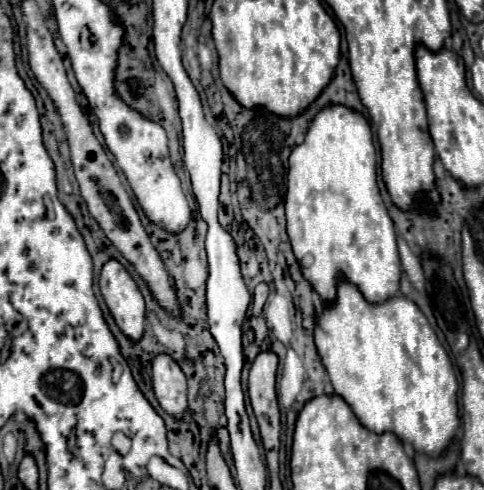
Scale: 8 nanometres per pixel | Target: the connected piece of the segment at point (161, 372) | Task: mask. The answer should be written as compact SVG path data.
M169 355L153 359L153 391L165 413L181 421L187 413L187 379Z

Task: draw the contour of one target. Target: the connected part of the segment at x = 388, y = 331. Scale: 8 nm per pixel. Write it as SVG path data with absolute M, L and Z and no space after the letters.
M339 279L339 283L335 285L337 287L337 295L333 301L325 301L321 311L315 313L315 347L317 347L317 353L321 357L321 363L323 367L327 369L329 373L329 379L333 383L333 389L337 395L341 395L347 405L353 409L353 413L357 415L357 419L373 433L385 433L385 431L391 431L395 433L403 443L411 443L413 449L421 451L421 453L429 453L429 455L439 455L445 451L445 447L449 445L449 441L455 437L455 433L459 431L459 407L457 407L457 379L455 379L455 373L453 373L453 365L451 365L451 359L447 355L447 351L443 349L443 345L439 343L435 331L431 329L427 317L419 311L419 307L407 299L405 295L395 295L395 297L389 297L387 301L383 303L369 303L363 293L359 291L359 287L355 287L353 283L347 283L345 279Z

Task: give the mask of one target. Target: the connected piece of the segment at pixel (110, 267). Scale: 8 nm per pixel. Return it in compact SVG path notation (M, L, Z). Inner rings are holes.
M109 261L103 265L99 289L123 335L133 343L141 341L145 331L145 301L137 289L137 283L121 263Z

